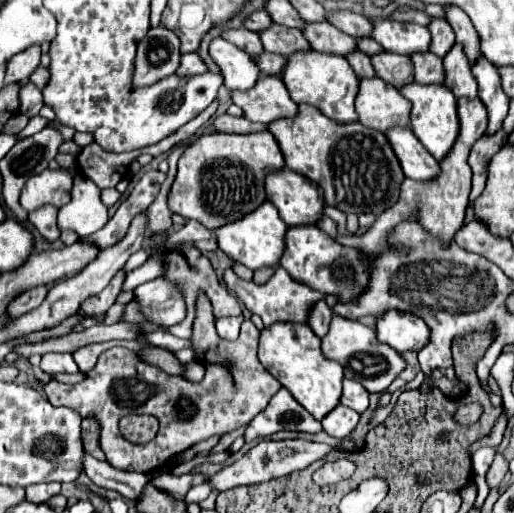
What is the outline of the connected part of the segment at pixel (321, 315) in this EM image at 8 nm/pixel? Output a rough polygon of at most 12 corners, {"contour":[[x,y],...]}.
{"contour":[[317,301],[307,315],[307,325],[319,337],[329,329],[331,313]]}

